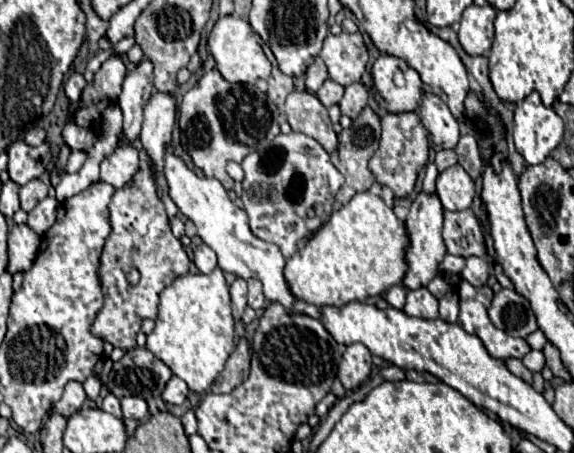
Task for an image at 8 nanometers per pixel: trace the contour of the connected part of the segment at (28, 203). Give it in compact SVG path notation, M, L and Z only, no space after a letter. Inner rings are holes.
M31 180L25 186L21 186L19 198L21 198L21 208L25 212L31 212L43 198L47 198L47 186L41 180Z

